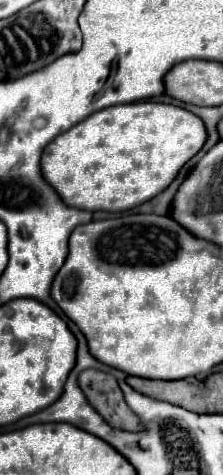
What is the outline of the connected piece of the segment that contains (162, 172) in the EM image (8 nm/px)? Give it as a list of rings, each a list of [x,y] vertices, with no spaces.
[[[157,102],[119,104],[87,116],[83,122],[57,136],[43,152],[43,176],[57,188],[67,206],[91,212],[125,212],[161,194],[205,142],[207,130],[203,120],[185,108]]]

